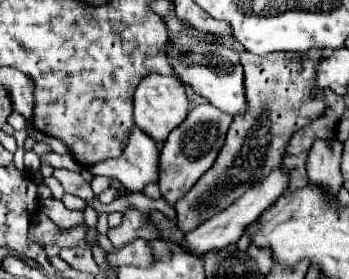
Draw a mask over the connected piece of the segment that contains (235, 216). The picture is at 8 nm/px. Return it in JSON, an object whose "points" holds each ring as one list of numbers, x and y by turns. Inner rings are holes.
{"points":[[275,169,267,179,263,179,263,183,259,183,259,187,251,187,251,191,245,191,243,193,243,199,237,199,231,207,227,207,227,211,221,211,219,215,215,215,215,219,209,219,207,223,199,225,195,231,187,233,185,239,187,239,187,251,195,253,195,255,203,255,211,249,223,249,231,243,237,243,239,237,243,235,243,229,257,221,259,215,271,207,275,203,275,199,279,199,279,195,287,189,287,183,289,183,289,175,283,171,283,169]]}

